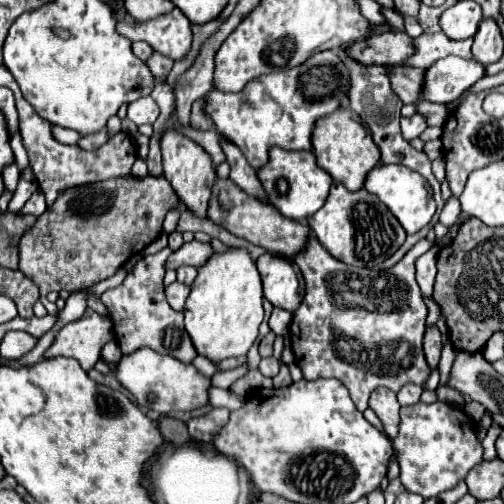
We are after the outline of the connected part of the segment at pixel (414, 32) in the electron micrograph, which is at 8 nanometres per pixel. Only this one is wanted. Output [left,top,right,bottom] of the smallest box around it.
[396,10,422,38]

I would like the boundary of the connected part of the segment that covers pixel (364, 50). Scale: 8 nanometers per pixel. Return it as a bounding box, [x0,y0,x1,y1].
[348,30,416,66]

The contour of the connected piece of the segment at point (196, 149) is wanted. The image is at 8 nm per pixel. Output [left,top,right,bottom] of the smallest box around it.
[160,130,216,218]

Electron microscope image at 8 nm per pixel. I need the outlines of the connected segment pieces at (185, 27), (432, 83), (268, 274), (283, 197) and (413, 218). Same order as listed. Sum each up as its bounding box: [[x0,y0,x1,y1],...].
[[116,8,192,62],[420,56,484,104],[256,254,306,312],[258,148,332,220],[366,164,436,234]]

